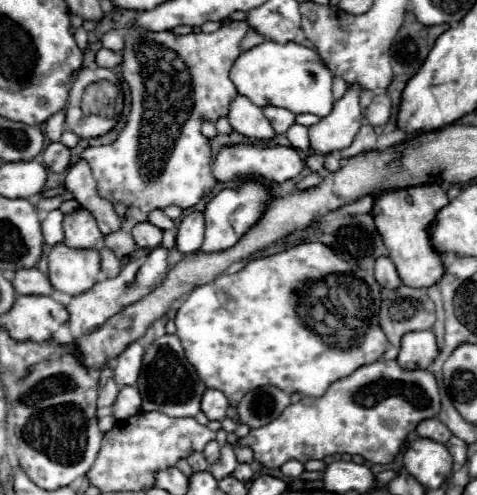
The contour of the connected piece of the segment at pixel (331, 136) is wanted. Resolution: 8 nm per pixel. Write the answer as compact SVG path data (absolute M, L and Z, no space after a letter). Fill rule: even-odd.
M351 84L347 88L347 92L343 94L343 98L339 98L333 106L333 112L325 118L321 118L315 126L309 126L309 140L311 140L311 148L319 154L329 154L329 152L335 152L335 150L343 150L347 148L355 134L359 132L361 124L363 124L363 110L359 106L359 94L361 94L361 88L359 84Z

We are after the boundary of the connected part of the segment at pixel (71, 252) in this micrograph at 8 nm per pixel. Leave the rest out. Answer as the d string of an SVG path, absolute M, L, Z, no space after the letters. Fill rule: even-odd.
M59 242L49 254L49 280L55 290L77 296L97 282L99 252L91 248L69 248Z

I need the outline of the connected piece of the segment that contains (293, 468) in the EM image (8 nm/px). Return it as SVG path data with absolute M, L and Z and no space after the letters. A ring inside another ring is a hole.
M287 460L283 466L281 466L281 472L285 474L285 476L291 476L291 478L299 478L299 474L303 472L305 468L303 468L303 462L299 462L299 460Z

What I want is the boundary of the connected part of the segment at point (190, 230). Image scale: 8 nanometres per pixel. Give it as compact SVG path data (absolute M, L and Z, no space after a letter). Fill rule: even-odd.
M193 210L191 214L183 216L177 226L177 248L183 254L197 252L203 244L203 230L205 230L203 212Z

